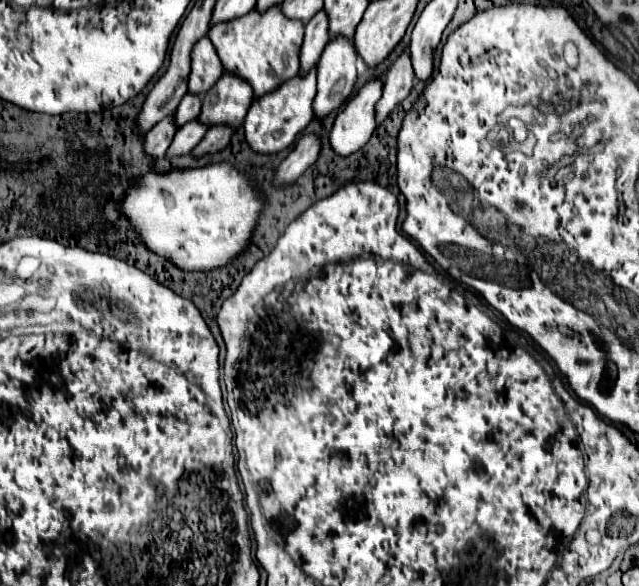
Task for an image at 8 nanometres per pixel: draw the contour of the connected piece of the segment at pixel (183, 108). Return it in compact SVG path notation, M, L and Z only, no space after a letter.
M187 93L175 111L175 127L181 127L183 123L189 123L191 119L195 119L199 111L201 111L201 99Z

